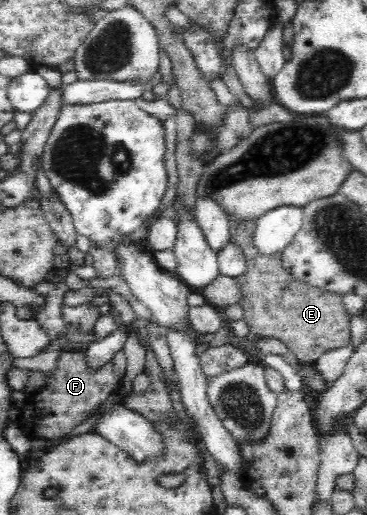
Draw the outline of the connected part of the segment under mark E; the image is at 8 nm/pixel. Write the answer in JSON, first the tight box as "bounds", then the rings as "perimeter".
{"bounds":[230,220,350,364],"perimeter":[[[230,220],[230,240],[241,247],[247,260],[245,277],[236,279],[242,293],[239,301],[244,310],[242,320],[250,328],[247,339],[276,338],[304,364],[316,362],[328,350],[350,344],[349,313],[341,295],[309,287],[297,280],[282,267],[281,253],[261,256],[252,243],[255,227],[255,220]]]}

